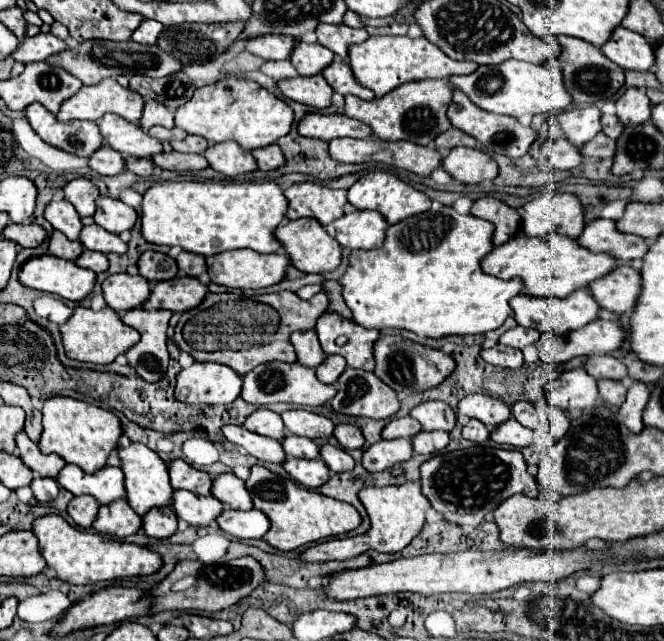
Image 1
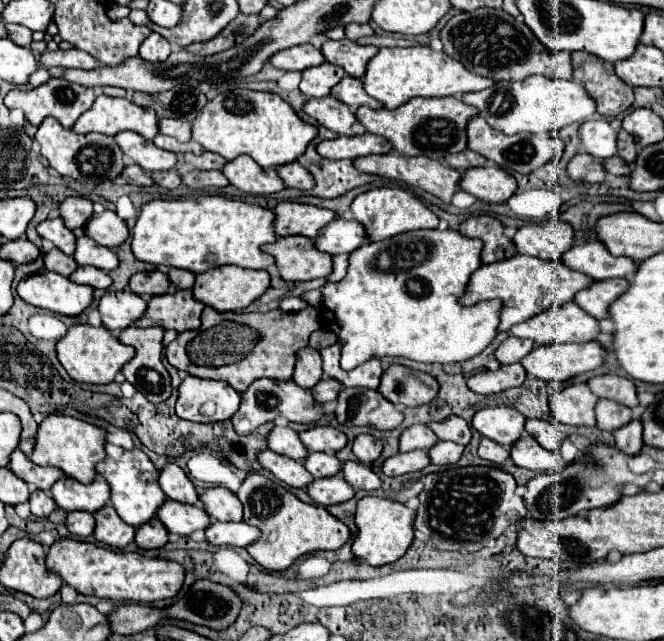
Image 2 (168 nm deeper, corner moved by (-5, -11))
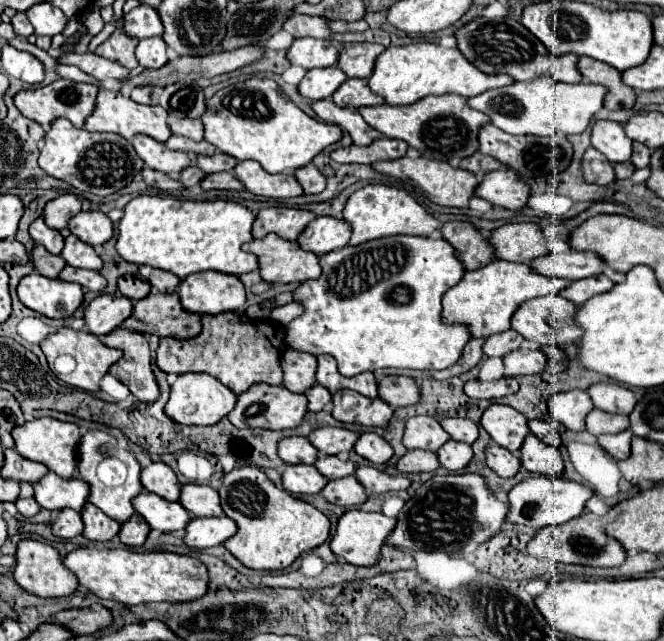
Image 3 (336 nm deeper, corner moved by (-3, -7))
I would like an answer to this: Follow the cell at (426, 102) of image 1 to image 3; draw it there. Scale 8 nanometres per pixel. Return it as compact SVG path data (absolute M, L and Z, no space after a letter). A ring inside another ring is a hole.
M428 95L412 105L392 107L384 103L378 107L360 107L358 111L364 121L382 135L402 139L420 151L420 155L436 161L448 161L450 165L458 165L460 159L478 151L478 129L490 121L484 113L468 107L462 95Z

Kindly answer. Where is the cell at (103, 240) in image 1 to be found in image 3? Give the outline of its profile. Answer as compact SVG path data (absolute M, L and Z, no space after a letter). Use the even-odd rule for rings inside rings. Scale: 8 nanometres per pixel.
M68 235L64 243L66 245L62 249L62 257L64 257L64 261L68 265L82 267L82 269L94 269L94 271L100 271L102 269L102 259L94 251L92 245L80 241L76 235Z

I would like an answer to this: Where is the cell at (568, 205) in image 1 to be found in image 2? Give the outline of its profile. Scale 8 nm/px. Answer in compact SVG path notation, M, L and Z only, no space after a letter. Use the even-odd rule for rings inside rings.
M562 221L528 223L516 231L512 243L518 253L556 261L574 243L574 229Z

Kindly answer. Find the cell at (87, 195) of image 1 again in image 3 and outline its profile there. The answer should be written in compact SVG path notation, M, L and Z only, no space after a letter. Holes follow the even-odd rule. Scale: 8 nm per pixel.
M64 193L64 195L48 201L48 205L44 207L44 219L46 219L48 227L60 231L80 211L82 211L82 201L74 193Z

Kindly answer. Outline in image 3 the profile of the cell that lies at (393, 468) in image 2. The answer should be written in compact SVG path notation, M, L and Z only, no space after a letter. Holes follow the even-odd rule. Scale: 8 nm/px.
M408 451L396 463L398 473L422 473L422 471L430 471L432 473L438 467L440 467L438 455L432 453L432 451Z

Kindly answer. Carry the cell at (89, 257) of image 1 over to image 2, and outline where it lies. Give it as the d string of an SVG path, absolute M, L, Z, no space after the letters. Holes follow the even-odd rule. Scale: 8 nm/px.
M86 265L86 267L78 267L78 269L70 275L70 279L72 279L74 283L90 285L90 287L94 287L94 289L108 289L110 283L112 283L112 279L108 277L108 273L96 269L96 267L88 267L88 265Z

